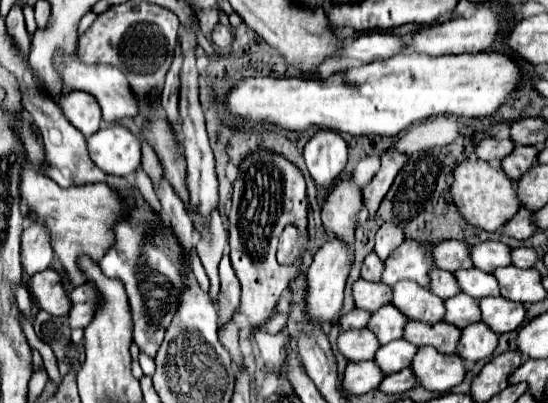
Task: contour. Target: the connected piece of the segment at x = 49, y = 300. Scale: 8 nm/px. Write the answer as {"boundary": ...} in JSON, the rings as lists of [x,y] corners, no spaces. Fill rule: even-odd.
{"boundary":[[[46,269],[32,275],[28,281],[28,291],[36,299],[38,307],[48,311],[50,315],[62,317],[68,313],[68,297],[56,271]]]}

